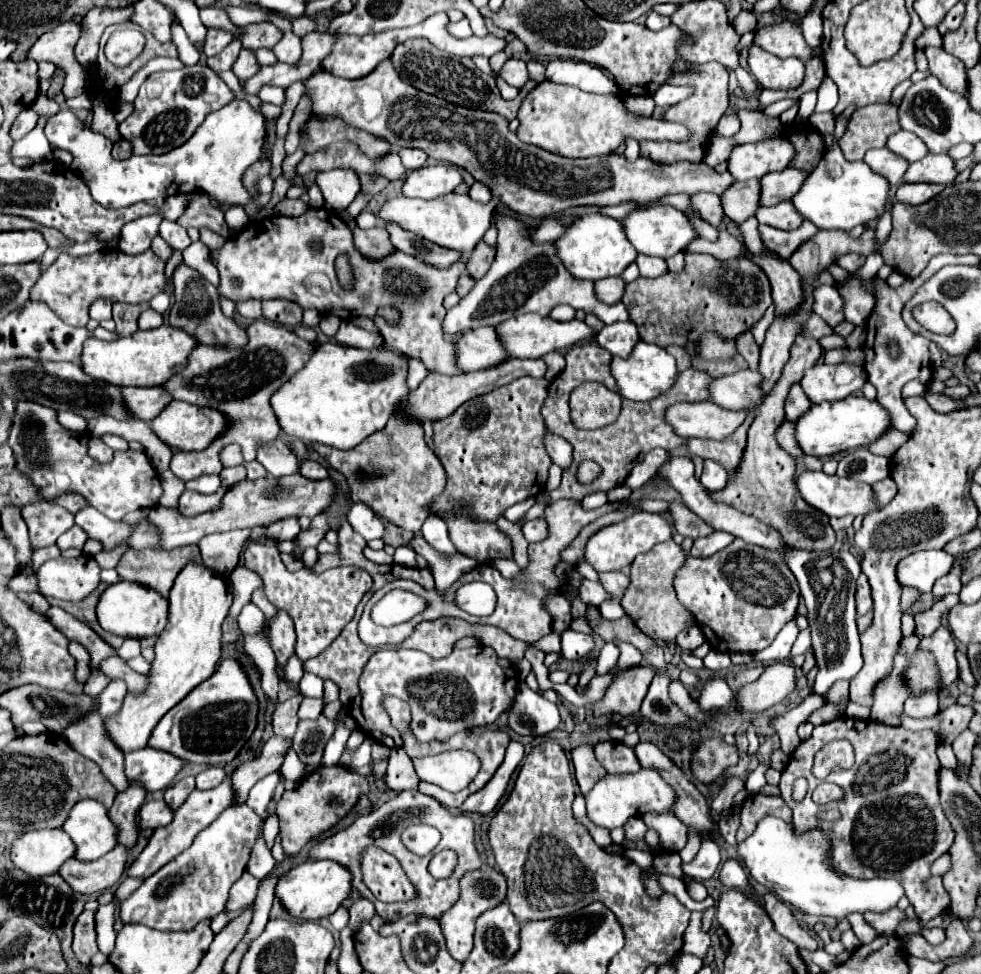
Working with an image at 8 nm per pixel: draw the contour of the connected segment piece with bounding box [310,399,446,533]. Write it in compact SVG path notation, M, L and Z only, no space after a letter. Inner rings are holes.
M402 399L394 413L390 415L390 421L386 423L384 429L368 435L360 445L348 449L348 451L342 451L342 449L334 449L334 447L326 447L322 443L310 443L310 449L314 453L318 453L334 471L342 473L350 485L350 495L352 495L352 501L364 501L368 507L374 509L376 515L384 517L388 523L396 525L396 527L402 527L402 529L408 529L408 531L414 531L418 533L422 523L426 521L426 517L430 517L430 511L428 509L428 503L432 501L432 497L440 495L442 489L444 489L444 481L446 481L446 473L444 473L444 467L440 465L438 457L434 455L434 451L426 445L424 441L424 429L422 429L422 423L418 419L410 419L406 415L400 413L402 405L404 405L406 399Z

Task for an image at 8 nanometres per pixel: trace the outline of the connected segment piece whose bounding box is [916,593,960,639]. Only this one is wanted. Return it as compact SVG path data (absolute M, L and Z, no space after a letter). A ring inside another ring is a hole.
M950 593L942 601L938 601L936 605L932 605L928 611L918 613L916 615L916 637L922 639L922 637L932 635L940 627L942 613L948 613L948 609L952 609L958 601L960 601L958 595L956 593Z

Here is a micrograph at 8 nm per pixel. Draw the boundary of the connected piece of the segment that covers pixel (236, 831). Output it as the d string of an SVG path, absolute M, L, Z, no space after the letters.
M232 805L208 825L188 847L144 883L120 905L124 925L142 923L158 931L188 931L202 919L212 919L224 911L230 885L246 869L248 855L258 837L260 817L248 805Z

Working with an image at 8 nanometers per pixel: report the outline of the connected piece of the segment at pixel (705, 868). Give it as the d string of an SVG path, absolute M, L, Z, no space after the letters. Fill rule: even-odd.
M704 831L702 833L702 845L698 855L690 863L682 863L683 872L698 881L706 881L716 873L716 867L720 863L720 851L718 845L712 841L712 837Z

